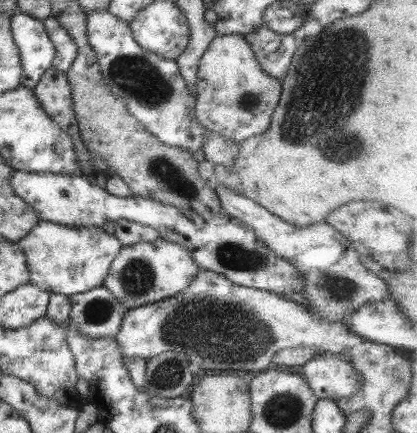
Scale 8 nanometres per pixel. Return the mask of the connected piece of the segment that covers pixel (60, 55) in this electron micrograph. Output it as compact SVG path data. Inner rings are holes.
M48 16L43 20L43 24L46 33L55 45L56 57L53 59L52 67L66 75L78 55L76 42L55 17Z

